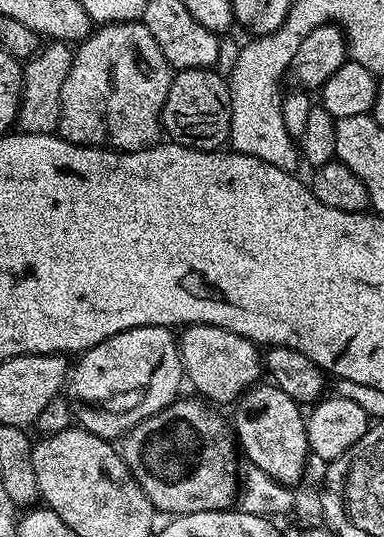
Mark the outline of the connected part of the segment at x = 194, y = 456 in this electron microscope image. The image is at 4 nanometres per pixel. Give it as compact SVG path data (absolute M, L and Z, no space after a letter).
M199 399L183 400L172 401L161 411L138 421L130 432L124 434L119 447L123 461L156 512L183 516L197 511L230 508L236 502L239 493L239 466L237 467L239 455L232 430L228 422L226 425L214 413L216 410L210 404Z

